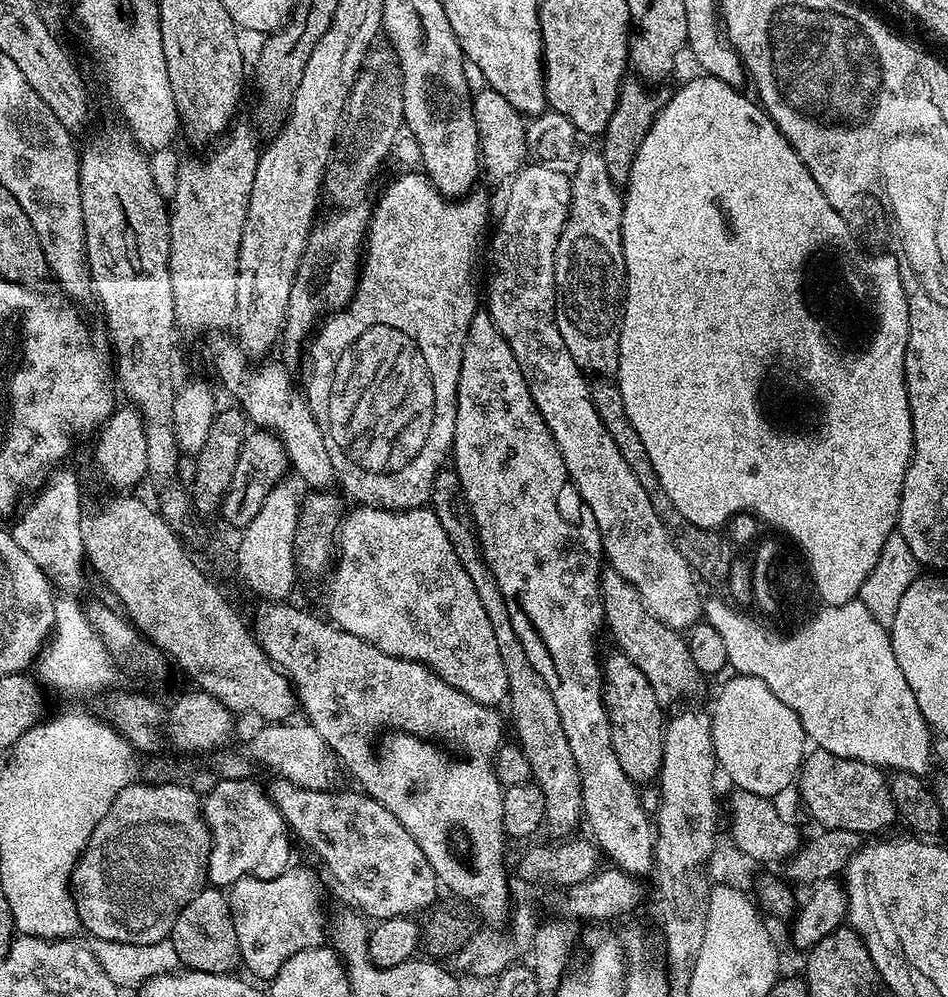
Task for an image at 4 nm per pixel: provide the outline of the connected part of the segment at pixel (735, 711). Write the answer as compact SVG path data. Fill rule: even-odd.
M733 675L722 688L714 710L711 711L712 740L714 754L719 769L733 780L739 791L758 794L768 799L784 791L799 777L808 750L808 739L801 720L794 710L786 706L780 698L760 678L753 676Z

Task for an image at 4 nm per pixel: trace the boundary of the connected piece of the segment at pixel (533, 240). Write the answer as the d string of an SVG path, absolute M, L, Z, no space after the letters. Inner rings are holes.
M525 163L507 185L508 205L490 240L496 273L488 284L487 311L514 350L536 409L552 431L572 483L598 522L611 571L622 574L638 590L640 601L658 622L677 630L691 629L702 616L697 575L654 514L647 493L603 425L592 404L589 381L584 381L585 373L574 362L558 330L556 251L572 206L572 181L559 167L533 163Z

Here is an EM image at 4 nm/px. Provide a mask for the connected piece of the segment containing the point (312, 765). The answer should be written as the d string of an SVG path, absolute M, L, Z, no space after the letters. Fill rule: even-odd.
M268 722L248 744L248 752L260 764L265 764L279 779L294 782L296 788L326 792L337 787L335 752L324 741L322 734L307 722Z

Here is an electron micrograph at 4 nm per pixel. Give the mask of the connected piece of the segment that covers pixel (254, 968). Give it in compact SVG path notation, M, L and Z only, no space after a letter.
M304 868L283 872L269 880L241 876L237 884L232 885L227 898L232 907L243 967L248 967L257 981L271 981L294 954L317 947L323 936L325 939L326 916L320 913L320 884L315 874Z

